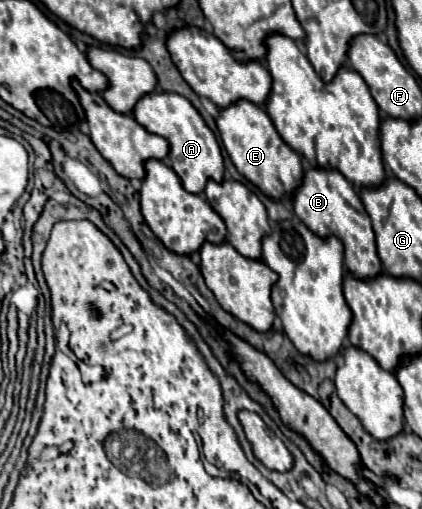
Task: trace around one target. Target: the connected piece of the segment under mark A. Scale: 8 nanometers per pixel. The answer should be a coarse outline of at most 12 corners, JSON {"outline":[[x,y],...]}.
{"outline":[[143,96],[133,118],[169,142],[191,194],[223,182],[221,146],[193,104]]}

